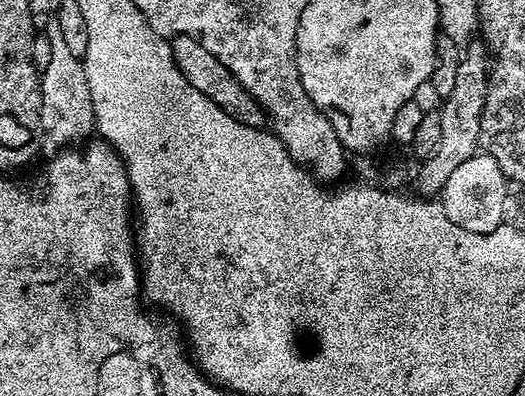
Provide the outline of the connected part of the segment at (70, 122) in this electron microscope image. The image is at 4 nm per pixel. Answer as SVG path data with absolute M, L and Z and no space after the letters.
M55 20L43 26L47 40L51 40L51 60L47 68L40 71L41 76L41 129L44 137L49 138L57 148L77 144L80 138L88 139L95 130L91 88L87 88L87 72L82 58L75 56L63 40L63 28Z

